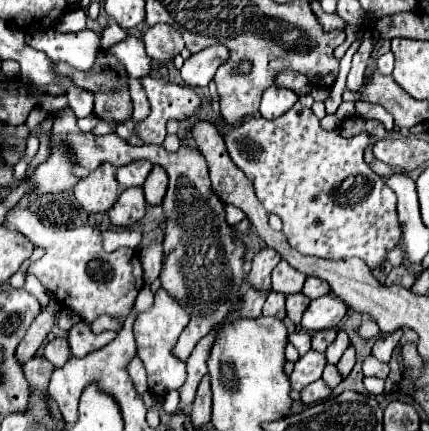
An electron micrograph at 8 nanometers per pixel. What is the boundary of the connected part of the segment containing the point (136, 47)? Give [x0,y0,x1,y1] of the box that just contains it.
[110,34,152,78]

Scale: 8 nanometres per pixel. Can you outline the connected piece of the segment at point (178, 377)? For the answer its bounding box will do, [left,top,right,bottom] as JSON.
[134,290,190,398]

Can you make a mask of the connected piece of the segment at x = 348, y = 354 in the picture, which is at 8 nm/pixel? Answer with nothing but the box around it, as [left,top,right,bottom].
[338,344,356,378]

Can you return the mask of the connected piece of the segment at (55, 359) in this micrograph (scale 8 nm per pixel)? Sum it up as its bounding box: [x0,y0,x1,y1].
[44,338,70,368]

